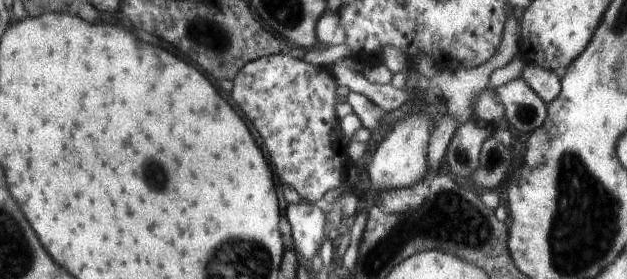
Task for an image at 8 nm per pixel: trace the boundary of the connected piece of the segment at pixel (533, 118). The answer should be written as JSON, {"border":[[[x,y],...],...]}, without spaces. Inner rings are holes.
{"border":[[[520,77],[495,87],[505,107],[505,118],[521,133],[539,129],[547,119],[547,104]]]}

